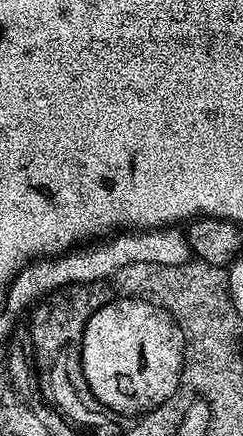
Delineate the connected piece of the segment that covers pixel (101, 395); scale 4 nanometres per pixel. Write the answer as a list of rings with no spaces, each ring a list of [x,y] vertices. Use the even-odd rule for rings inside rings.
[[[114,298],[95,310],[88,320],[82,332],[80,355],[82,371],[96,398],[115,410],[119,416],[137,416],[141,411],[145,411],[146,406],[153,406],[154,403],[162,401],[162,398],[166,398],[174,388],[181,357],[181,338],[170,318],[161,310],[139,302],[121,302],[120,299]]]

